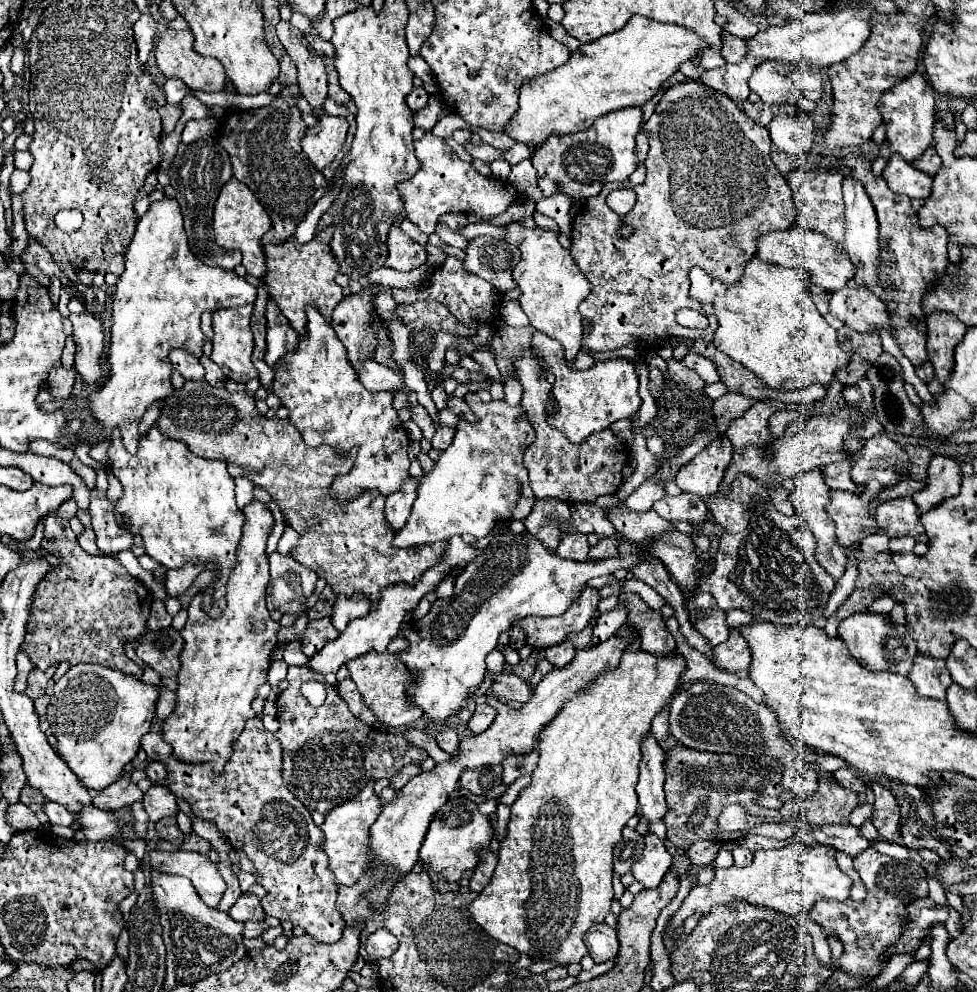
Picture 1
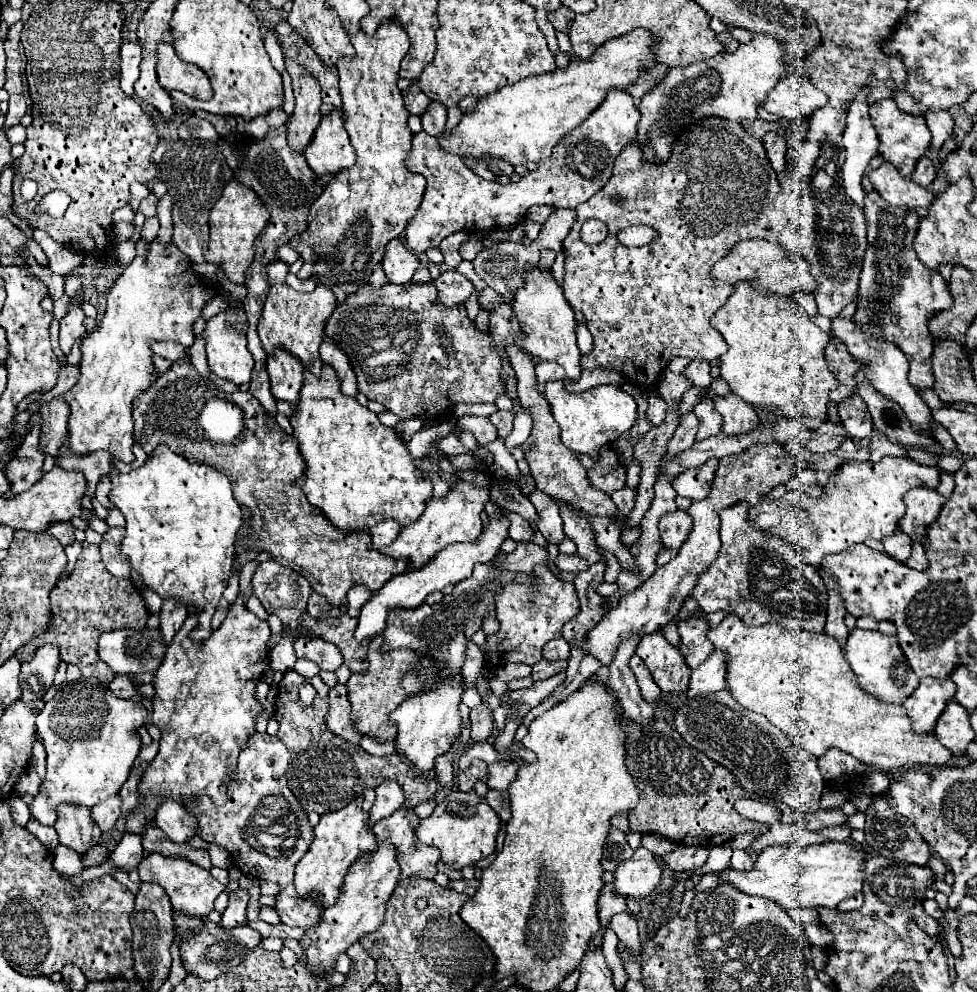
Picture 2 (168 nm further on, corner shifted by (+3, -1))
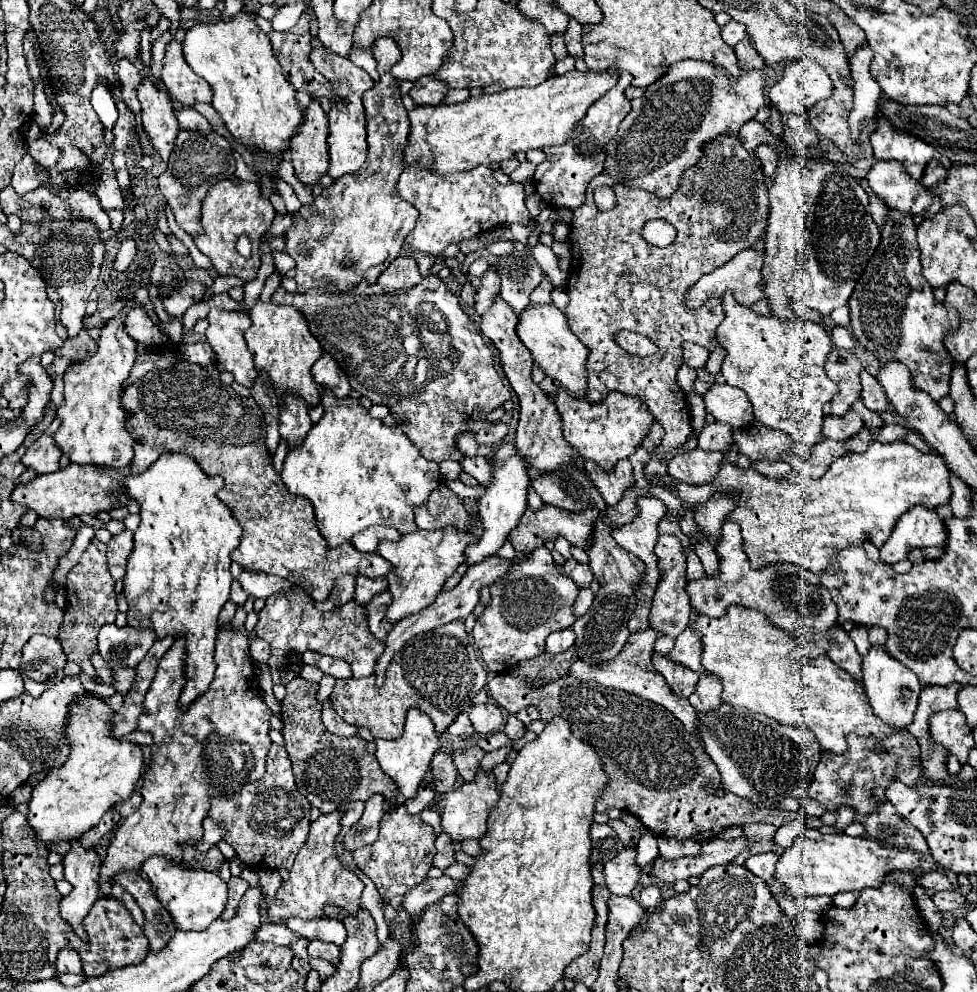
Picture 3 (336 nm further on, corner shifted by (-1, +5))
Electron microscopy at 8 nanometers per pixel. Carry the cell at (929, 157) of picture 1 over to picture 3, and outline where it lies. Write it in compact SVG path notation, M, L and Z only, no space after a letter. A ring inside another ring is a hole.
M932 158L932 162L926 166L926 170L924 170L924 176L920 178L920 184L924 186L924 188L934 188L940 180L944 180L946 178L946 168L936 160L936 158Z

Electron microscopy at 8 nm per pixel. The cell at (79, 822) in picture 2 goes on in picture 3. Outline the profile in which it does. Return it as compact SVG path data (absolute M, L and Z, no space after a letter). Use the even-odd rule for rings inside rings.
M80 838L70 840L72 848L64 854L64 878L74 886L68 896L60 902L60 914L74 926L74 932L86 940L86 932L82 930L82 920L90 912L92 904L98 898L98 872L100 872L100 856L96 848L84 848Z

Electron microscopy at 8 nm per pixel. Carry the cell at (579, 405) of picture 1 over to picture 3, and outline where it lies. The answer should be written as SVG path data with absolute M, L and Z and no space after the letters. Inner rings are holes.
M558 388L554 404L564 422L562 432L566 442L570 442L582 458L594 460L604 470L612 470L618 460L634 454L648 434L650 422L654 420L650 418L650 412L646 412L646 406L640 402L640 398L622 392L610 392L602 402L588 402L586 398L574 398L566 390Z

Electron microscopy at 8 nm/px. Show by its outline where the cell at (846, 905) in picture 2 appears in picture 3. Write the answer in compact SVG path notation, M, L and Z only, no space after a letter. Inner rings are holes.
M842 892L842 894L834 896L834 906L850 908L850 906L854 906L856 900L858 900L858 892Z

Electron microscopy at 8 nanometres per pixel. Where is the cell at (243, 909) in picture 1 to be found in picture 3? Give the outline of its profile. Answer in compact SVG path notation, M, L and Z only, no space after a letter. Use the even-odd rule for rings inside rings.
M232 876L232 880L228 882L228 904L226 904L226 910L222 912L222 920L234 918L234 914L238 910L238 902L248 888L250 888L250 884L246 880Z

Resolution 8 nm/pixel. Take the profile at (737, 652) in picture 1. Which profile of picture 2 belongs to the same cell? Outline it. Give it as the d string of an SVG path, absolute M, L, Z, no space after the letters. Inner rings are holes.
M712 652L706 662L702 662L700 668L692 670L690 686L686 696L698 698L702 694L718 692L726 688L726 666L722 666L722 656L718 652Z

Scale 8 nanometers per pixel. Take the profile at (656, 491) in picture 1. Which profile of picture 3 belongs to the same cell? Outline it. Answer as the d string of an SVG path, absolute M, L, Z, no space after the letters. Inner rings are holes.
M848 412L844 416L826 416L824 418L824 438L832 440L848 440L864 426L862 418L856 412Z

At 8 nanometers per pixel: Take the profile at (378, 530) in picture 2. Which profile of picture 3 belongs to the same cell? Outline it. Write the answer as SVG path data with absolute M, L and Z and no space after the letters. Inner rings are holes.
M370 526L360 534L354 534L350 542L360 552L376 552L380 540L398 540L402 534L390 526Z

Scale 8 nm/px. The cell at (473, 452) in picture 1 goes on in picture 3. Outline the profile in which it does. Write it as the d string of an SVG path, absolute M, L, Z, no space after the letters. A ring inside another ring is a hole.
M452 524L440 530L416 530L404 534L398 542L382 540L378 544L378 554L382 554L382 558L386 558L394 566L394 570L386 576L390 584L388 590L392 592L392 604L386 612L386 618L390 618L390 622L396 622L430 606L430 602L434 602L434 598L442 590L442 584L462 564L464 548L476 540L478 538L474 534L460 530Z

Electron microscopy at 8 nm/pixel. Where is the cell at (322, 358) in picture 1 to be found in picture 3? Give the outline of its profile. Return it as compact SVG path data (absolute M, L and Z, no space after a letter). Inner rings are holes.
M322 390L324 416L310 428L310 434L302 440L298 450L288 450L282 468L282 482L292 494L304 496L312 502L318 528L330 546L340 546L352 538L352 534L362 532L368 526L382 524L408 534L416 530L414 508L426 504L430 492L440 484L440 468L436 462L426 460L420 450L404 432L396 432L384 426L382 420L370 418L368 410L360 406L356 398L334 398L330 390Z

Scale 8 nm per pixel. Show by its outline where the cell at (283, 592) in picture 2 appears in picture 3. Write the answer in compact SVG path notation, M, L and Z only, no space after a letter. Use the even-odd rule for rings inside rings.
M244 570L238 576L238 580L240 580L242 588L254 598L268 598L282 590L292 590L292 582L288 582L286 578L278 578L278 576L262 574L262 572L254 572L254 570Z

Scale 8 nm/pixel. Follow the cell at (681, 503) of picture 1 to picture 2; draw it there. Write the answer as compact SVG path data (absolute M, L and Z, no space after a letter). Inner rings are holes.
M676 510L676 512L670 512L670 516L664 516L660 520L660 538L664 548L678 550L688 538L690 524L692 524L690 514L684 510Z

